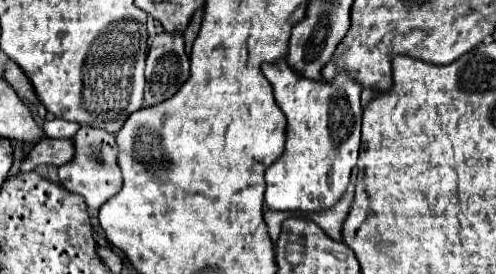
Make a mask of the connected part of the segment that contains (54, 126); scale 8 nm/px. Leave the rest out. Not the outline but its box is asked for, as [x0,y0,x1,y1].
[44,119,80,139]

